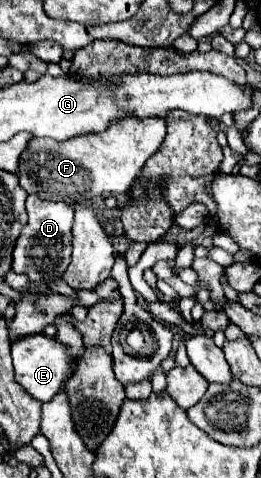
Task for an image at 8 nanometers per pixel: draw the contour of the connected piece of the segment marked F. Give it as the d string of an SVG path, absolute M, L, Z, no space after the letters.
M160 117L126 119L126 123L114 123L110 131L102 135L78 135L66 141L32 137L18 161L18 179L28 193L36 193L48 201L64 201L68 205L90 201L94 197L112 193L126 193L140 169L150 159L166 135L166 123Z

